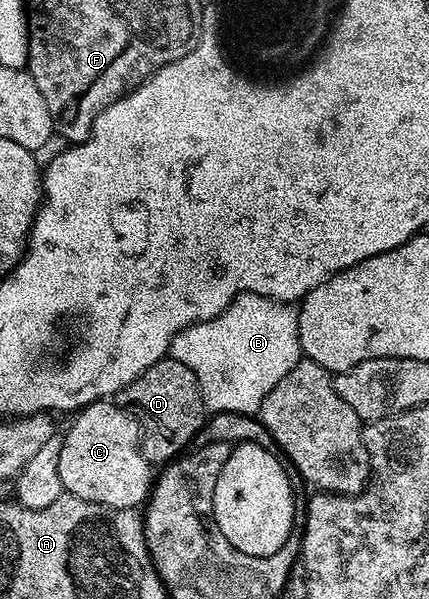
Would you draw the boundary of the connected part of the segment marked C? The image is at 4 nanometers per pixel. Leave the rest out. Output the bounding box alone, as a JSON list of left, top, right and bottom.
[58,399,154,509]

